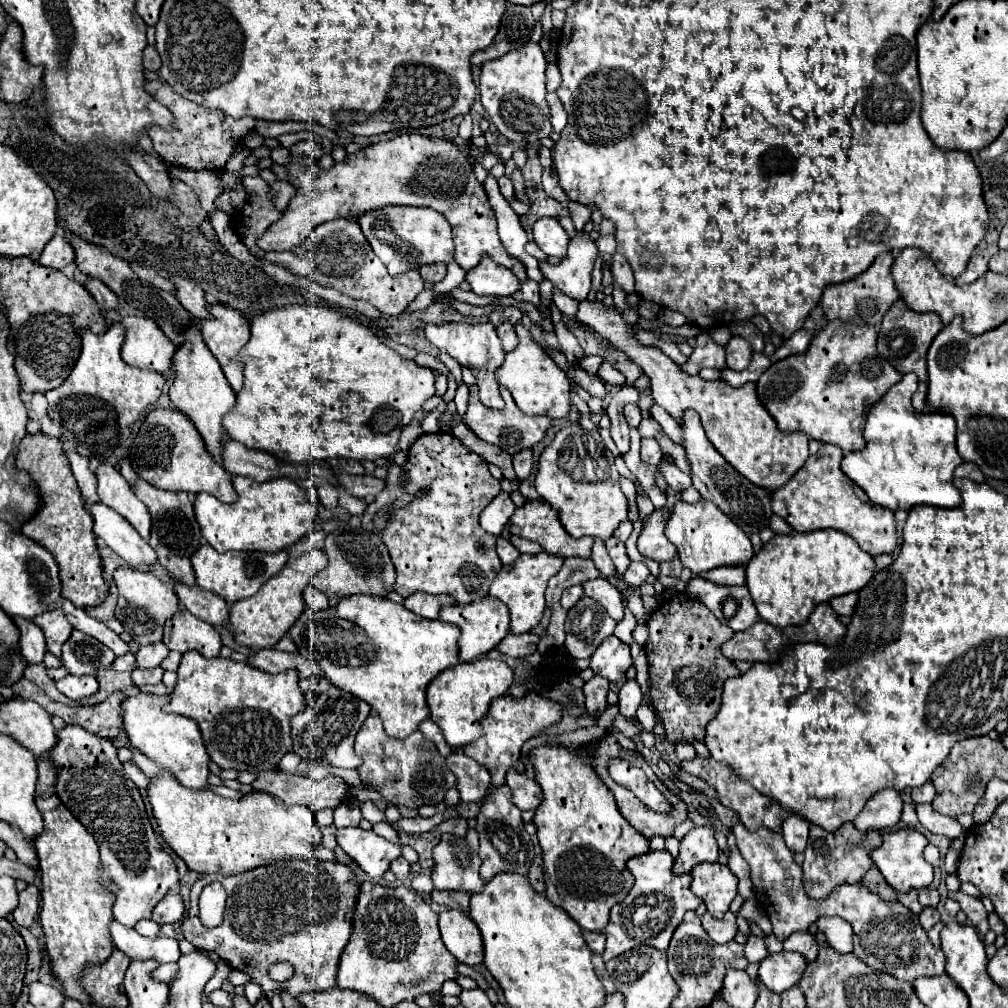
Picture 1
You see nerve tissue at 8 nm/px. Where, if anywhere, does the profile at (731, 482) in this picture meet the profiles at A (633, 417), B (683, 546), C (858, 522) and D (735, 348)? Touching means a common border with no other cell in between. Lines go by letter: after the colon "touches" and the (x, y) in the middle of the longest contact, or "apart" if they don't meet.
A: apart
B: touches (726, 514)
C: touches (770, 504)
D: apart

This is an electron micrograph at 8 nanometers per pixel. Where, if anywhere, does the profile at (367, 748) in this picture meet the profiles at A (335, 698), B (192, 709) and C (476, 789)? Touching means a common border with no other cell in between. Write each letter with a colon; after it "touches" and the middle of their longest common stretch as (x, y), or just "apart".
A: touches (354, 740)
B: apart
C: touches (451, 770)

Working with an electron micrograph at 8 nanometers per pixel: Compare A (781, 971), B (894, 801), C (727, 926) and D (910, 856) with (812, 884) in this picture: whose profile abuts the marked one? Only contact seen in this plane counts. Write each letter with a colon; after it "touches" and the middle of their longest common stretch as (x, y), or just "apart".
A: apart
B: touches (866, 831)
C: apart
D: touches (875, 848)

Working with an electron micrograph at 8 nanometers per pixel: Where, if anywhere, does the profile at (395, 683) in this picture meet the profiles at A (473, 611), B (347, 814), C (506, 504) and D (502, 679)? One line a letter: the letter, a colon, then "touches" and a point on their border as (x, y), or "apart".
A: touches (459, 636)
B: apart
C: apart
D: touches (429, 684)

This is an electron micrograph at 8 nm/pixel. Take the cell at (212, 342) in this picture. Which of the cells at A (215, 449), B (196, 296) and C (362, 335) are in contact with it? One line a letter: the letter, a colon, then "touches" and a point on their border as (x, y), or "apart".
A: touches (215, 359)
B: touches (210, 312)
C: touches (240, 359)

